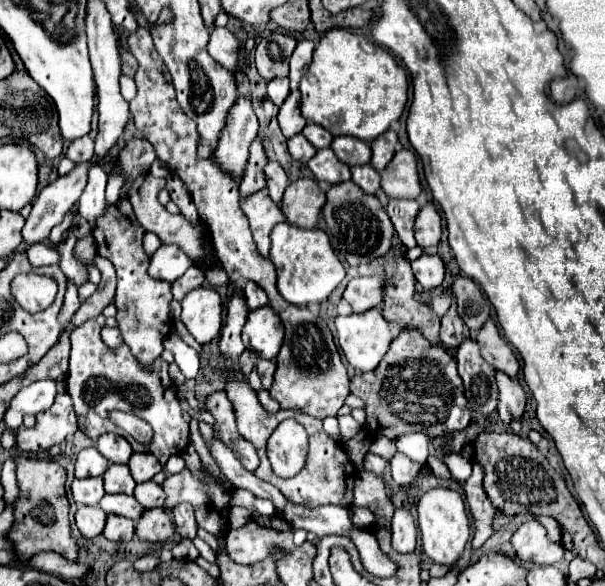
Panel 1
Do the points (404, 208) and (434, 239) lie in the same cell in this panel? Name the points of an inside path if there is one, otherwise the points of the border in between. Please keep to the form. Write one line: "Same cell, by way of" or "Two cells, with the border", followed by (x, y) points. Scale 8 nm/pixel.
Two cells, with the border (417, 245), (413, 228), (415, 225), (416, 217), (418, 216), (421, 207)

